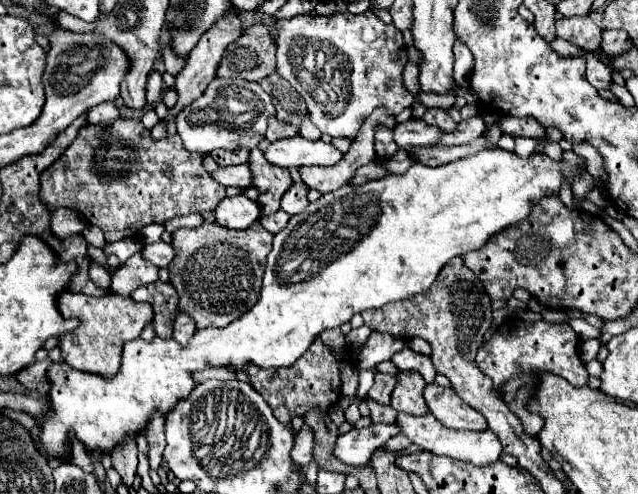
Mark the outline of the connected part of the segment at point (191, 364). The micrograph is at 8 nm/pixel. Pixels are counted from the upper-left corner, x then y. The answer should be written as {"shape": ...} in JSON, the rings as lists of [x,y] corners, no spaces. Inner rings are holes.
{"shape":[[[494,148],[494,150],[482,150],[478,152],[476,156],[470,156],[470,158],[462,158],[458,162],[450,162],[446,166],[438,166],[438,168],[428,168],[424,164],[414,164],[408,168],[406,174],[386,174],[384,178],[380,180],[372,180],[364,186],[342,186],[340,190],[334,190],[332,194],[324,194],[318,202],[314,204],[308,204],[306,210],[302,214],[296,214],[290,218],[288,226],[278,232],[274,236],[274,242],[272,242],[272,250],[268,254],[268,264],[266,264],[266,272],[264,272],[264,282],[262,282],[262,290],[260,290],[260,300],[252,306],[252,310],[248,310],[246,314],[242,314],[238,320],[230,322],[228,326],[224,328],[202,328],[202,330],[196,330],[196,334],[192,336],[192,340],[188,342],[188,346],[180,346],[178,342],[174,342],[174,338],[154,338],[154,340],[142,340],[142,338],[136,338],[136,340],[130,340],[124,344],[124,350],[122,350],[122,366],[120,370],[116,372],[116,376],[112,378],[106,378],[106,376],[100,376],[100,374],[92,374],[92,372],[82,372],[82,370],[74,370],[72,366],[68,366],[66,362],[52,362],[52,366],[48,368],[48,382],[50,382],[50,390],[48,390],[48,404],[50,404],[50,412],[44,414],[44,426],[38,428],[38,434],[34,436],[34,442],[36,442],[36,448],[40,450],[42,458],[46,460],[68,460],[72,458],[72,438],[76,438],[80,444],[84,444],[86,452],[98,452],[98,454],[112,454],[126,438],[136,438],[138,434],[146,434],[148,430],[148,424],[150,424],[150,418],[154,412],[160,412],[162,416],[170,414],[176,404],[184,398],[188,398],[188,394],[196,388],[196,382],[192,378],[194,372],[200,372],[200,370],[206,370],[206,368],[232,368],[236,372],[240,370],[246,370],[248,364],[254,364],[254,366],[260,366],[260,368],[288,368],[292,366],[306,350],[308,350],[308,344],[312,344],[324,330],[330,330],[330,328],[340,328],[344,322],[348,322],[356,312],[364,312],[364,310],[376,310],[376,308],[382,308],[384,304],[388,302],[394,302],[394,300],[404,300],[412,294],[420,294],[420,292],[426,292],[432,282],[438,278],[440,270],[456,256],[464,256],[466,252],[472,252],[472,250],[478,250],[480,246],[486,244],[486,240],[490,236],[494,236],[496,232],[504,230],[506,226],[514,224],[514,222],[520,222],[524,220],[530,210],[532,210],[532,204],[538,202],[540,198],[544,198],[548,192],[558,192],[560,190],[560,184],[562,182],[568,182],[572,184],[576,176],[580,176],[580,170],[584,168],[584,160],[574,154],[574,152],[568,152],[564,154],[562,162],[554,162],[550,160],[548,156],[544,156],[542,152],[536,152],[532,154],[530,158],[520,158],[518,154],[514,152],[508,152],[508,150],[502,150],[502,148]]]}

